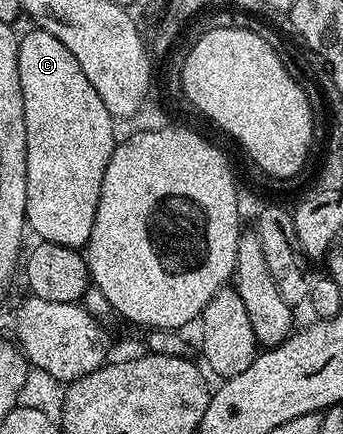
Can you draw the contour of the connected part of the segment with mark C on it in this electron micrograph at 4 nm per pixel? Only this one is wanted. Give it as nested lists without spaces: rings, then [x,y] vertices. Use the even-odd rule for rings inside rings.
[[[34,27],[33,32],[26,36],[22,35],[17,42],[17,53],[19,54],[19,86],[23,86],[23,114],[27,114],[27,210],[25,219],[28,227],[46,244],[58,244],[78,250],[84,249],[91,238],[91,226],[95,226],[95,214],[99,206],[101,197],[101,187],[103,186],[103,174],[107,170],[107,162],[111,162],[111,154],[115,147],[113,140],[113,124],[115,117],[103,106],[103,98],[95,94],[95,86],[87,82],[87,74],[83,74],[83,69],[79,67],[79,62],[75,62],[75,54],[55,38],[55,34],[47,34],[42,28]]]

